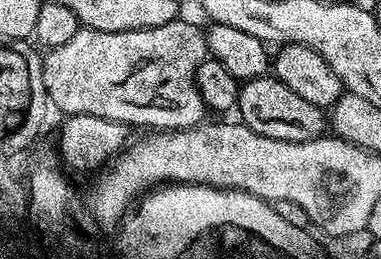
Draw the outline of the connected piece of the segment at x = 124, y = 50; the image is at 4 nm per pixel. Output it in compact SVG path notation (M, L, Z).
M177 19L159 25L158 27L150 27L149 29L131 29L130 31L102 31L101 29L89 29L81 27L74 35L70 35L70 39L66 39L58 47L48 49L43 54L44 63L44 90L48 92L48 100L54 106L57 105L61 109L61 114L71 115L73 113L90 113L99 117L109 117L112 121L122 121L125 123L133 123L132 121L164 121L169 117L171 124L176 127L187 127L190 125L198 125L206 117L206 106L204 99L198 87L196 86L196 67L198 64L198 56L196 57L196 45L203 46L206 41L206 33L203 28L199 29L196 25L191 25L188 21Z

